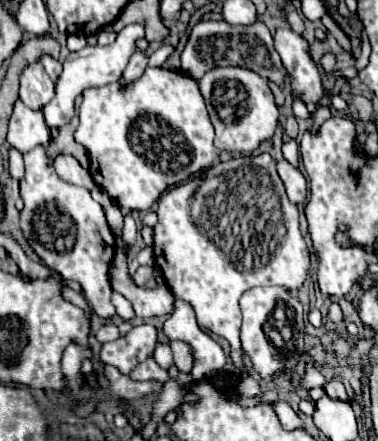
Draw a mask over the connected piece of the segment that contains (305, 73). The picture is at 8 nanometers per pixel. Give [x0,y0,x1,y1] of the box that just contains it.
[275,29,323,103]

